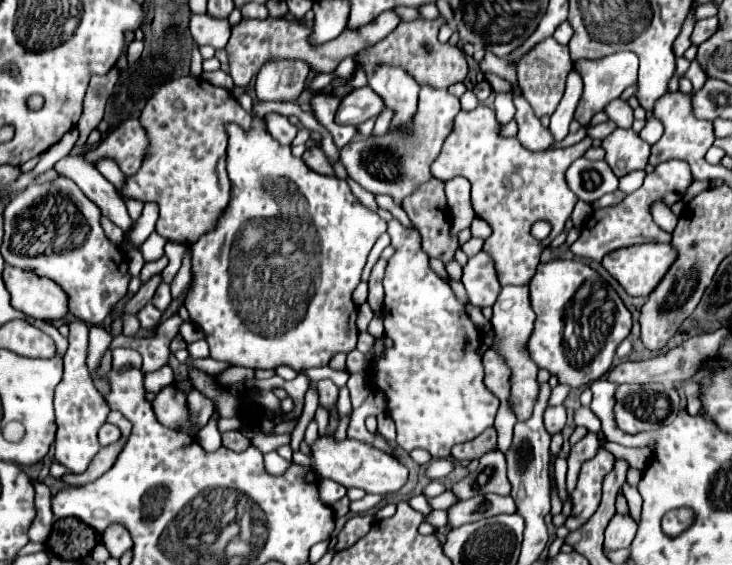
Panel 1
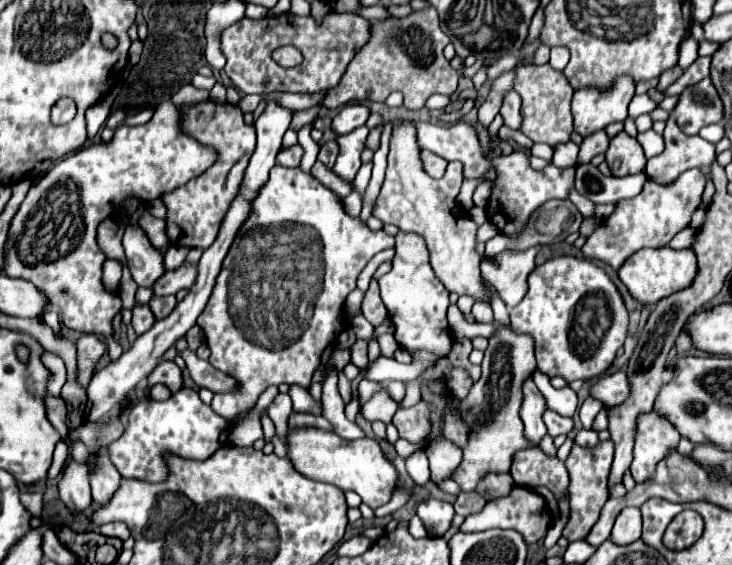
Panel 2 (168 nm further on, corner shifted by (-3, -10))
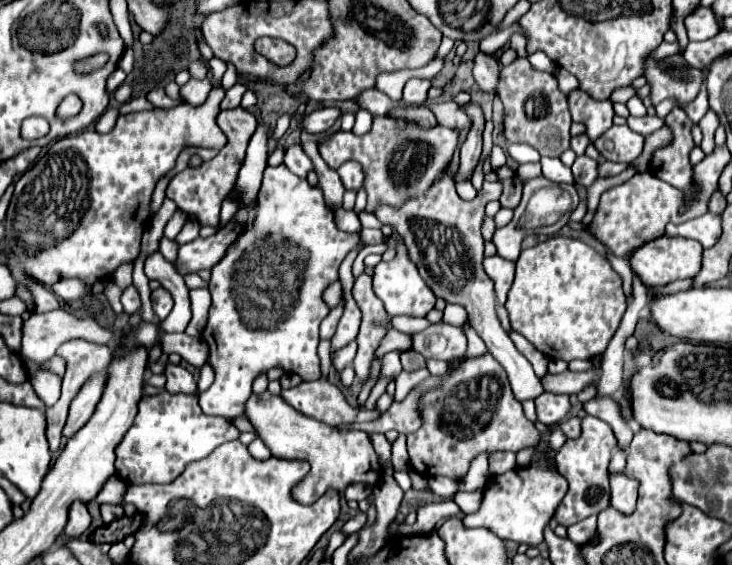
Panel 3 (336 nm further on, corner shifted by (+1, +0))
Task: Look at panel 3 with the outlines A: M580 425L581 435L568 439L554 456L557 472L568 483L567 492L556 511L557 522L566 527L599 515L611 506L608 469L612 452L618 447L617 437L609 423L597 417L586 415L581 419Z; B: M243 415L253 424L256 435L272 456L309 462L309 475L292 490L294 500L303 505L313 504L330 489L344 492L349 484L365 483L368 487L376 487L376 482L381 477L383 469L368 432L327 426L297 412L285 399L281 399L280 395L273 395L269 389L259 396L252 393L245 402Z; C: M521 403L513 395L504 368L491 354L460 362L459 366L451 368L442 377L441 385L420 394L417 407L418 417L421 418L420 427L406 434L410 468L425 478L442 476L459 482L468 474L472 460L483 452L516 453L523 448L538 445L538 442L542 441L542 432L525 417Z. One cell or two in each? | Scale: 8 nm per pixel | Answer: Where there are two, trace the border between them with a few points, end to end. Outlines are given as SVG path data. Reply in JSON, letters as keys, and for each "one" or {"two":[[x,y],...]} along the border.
{"A":"one","B":"one","C":"one"}

